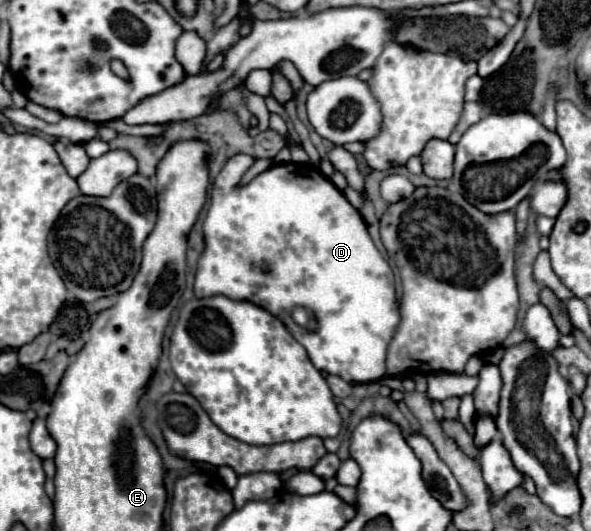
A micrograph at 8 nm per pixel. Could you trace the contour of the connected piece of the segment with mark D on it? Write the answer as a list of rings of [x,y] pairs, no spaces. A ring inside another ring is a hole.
[[[236,153],[232,155],[232,159],[228,159],[228,163],[222,167],[222,171],[218,173],[214,187],[212,187],[212,205],[208,209],[208,215],[204,219],[202,231],[204,231],[204,251],[198,259],[198,273],[196,273],[196,297],[204,299],[204,297],[214,297],[214,295],[224,295],[228,299],[234,301],[250,301],[262,309],[266,309],[268,313],[272,313],[276,319],[280,319],[286,329],[292,333],[292,337],[306,349],[310,361],[314,363],[316,369],[332,373],[342,377],[348,383],[370,383],[370,381],[378,381],[386,375],[386,351],[388,345],[396,333],[396,327],[400,323],[400,311],[398,311],[398,303],[396,303],[396,291],[394,291],[394,273],[388,265],[388,261],[384,259],[384,255],[376,249],[372,237],[368,235],[366,223],[362,219],[362,215],[358,213],[356,207],[352,207],[348,203],[348,199],[342,195],[342,191],[338,191],[318,169],[314,169],[312,165],[298,165],[298,163],[284,163],[284,165],[272,165],[268,171],[260,173],[258,177],[254,177],[246,187],[238,187],[240,177],[248,171],[248,167],[252,165],[252,157],[246,153]],[[294,307],[304,307],[306,311],[312,313],[316,327],[304,329],[300,327],[294,319],[292,319],[292,311]]]

